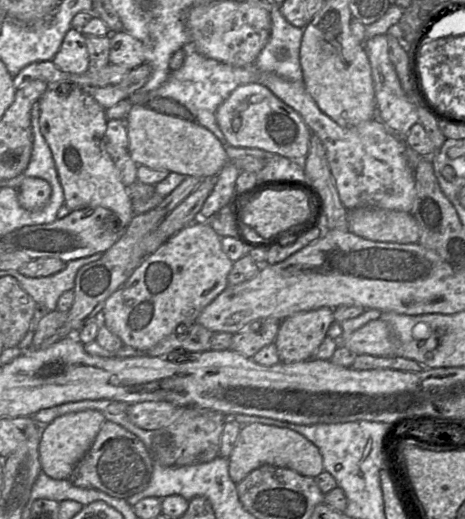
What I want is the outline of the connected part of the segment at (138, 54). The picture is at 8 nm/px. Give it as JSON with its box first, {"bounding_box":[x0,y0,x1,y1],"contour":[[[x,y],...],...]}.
{"bounding_box":[109,31,145,70],"contour":[[[121,31],[110,35],[109,63],[130,70],[145,63],[144,46],[128,33]]]}

